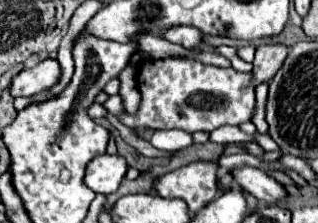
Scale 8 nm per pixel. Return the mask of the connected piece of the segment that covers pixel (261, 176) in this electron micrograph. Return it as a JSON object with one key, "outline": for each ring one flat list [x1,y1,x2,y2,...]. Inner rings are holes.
{"outline":[[242,167,232,171,236,183,246,189,250,195,254,195,258,201,266,203,278,203,288,199,288,191,284,185,280,185,274,177,270,177,264,169,254,169,254,167]]}

